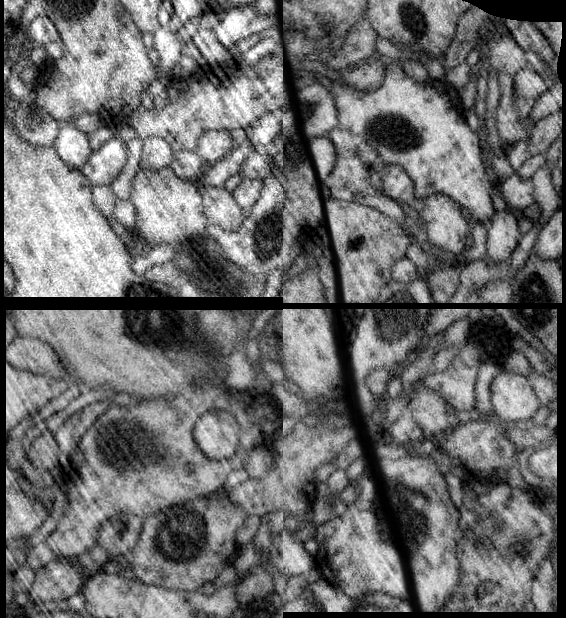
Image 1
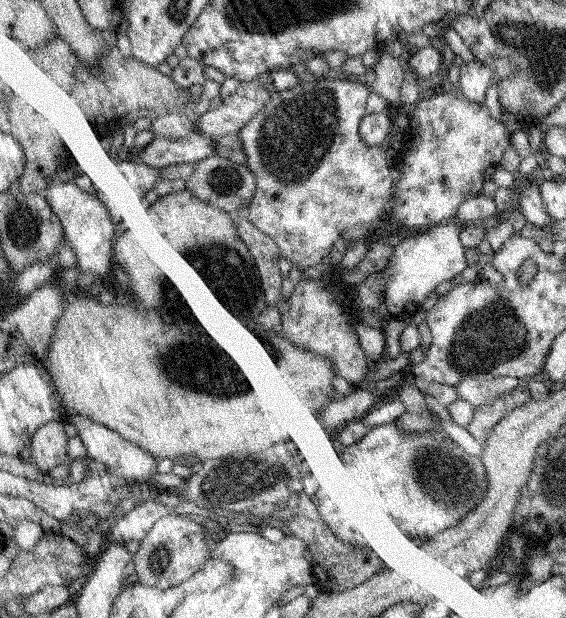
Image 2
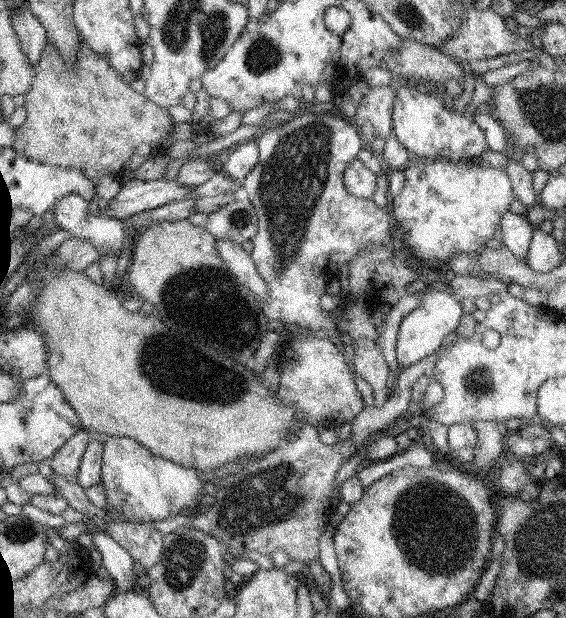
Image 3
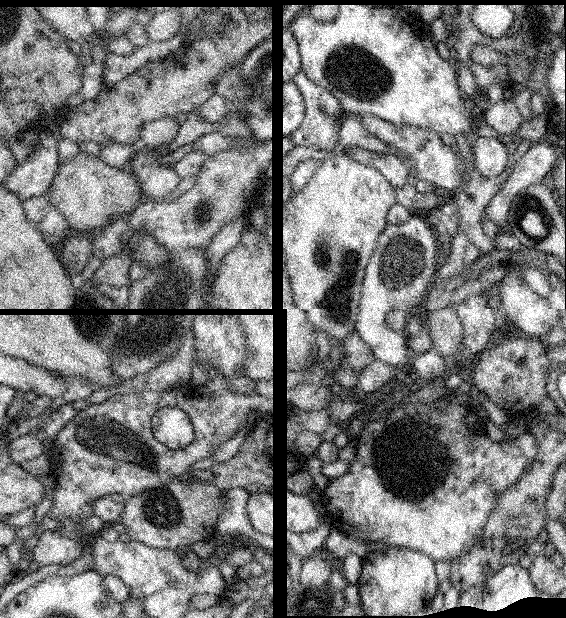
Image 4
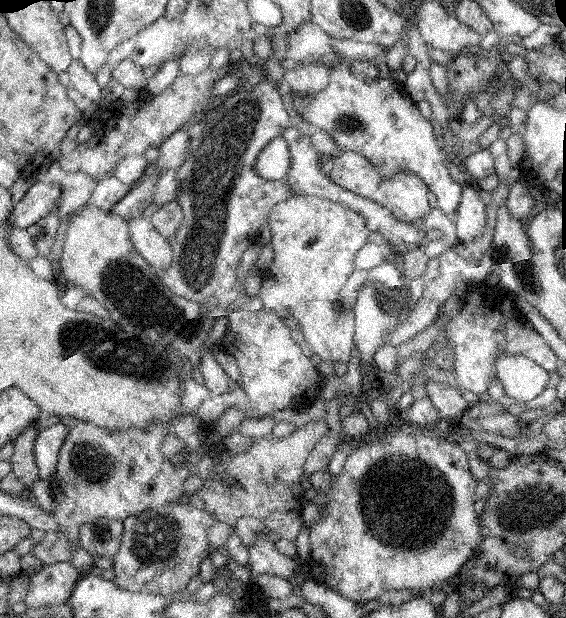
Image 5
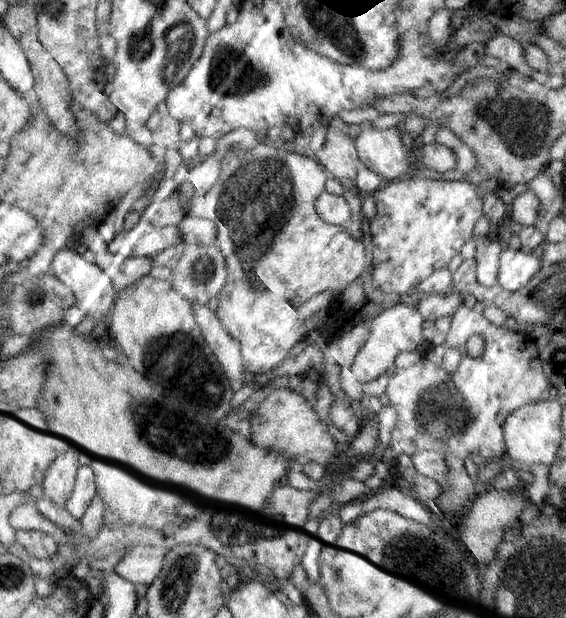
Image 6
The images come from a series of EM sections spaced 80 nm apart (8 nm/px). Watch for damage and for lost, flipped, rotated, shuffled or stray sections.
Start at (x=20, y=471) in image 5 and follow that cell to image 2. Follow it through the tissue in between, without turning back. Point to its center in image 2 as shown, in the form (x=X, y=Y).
(x=51, y=446)

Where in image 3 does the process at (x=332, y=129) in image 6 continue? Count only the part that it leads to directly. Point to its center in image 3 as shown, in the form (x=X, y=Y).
(x=374, y=116)

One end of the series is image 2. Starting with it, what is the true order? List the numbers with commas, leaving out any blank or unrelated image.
2, 6, 3, 5, 1, 4

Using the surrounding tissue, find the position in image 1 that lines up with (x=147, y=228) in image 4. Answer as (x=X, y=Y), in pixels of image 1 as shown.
(x=208, y=245)

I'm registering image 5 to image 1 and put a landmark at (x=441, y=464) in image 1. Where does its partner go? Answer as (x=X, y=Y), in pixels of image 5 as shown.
(x=455, y=441)

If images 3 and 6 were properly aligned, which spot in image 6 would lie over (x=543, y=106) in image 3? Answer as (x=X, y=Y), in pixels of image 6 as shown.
(x=514, y=119)

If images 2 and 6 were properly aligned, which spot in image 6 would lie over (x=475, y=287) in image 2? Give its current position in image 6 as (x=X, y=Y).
(x=429, y=358)

